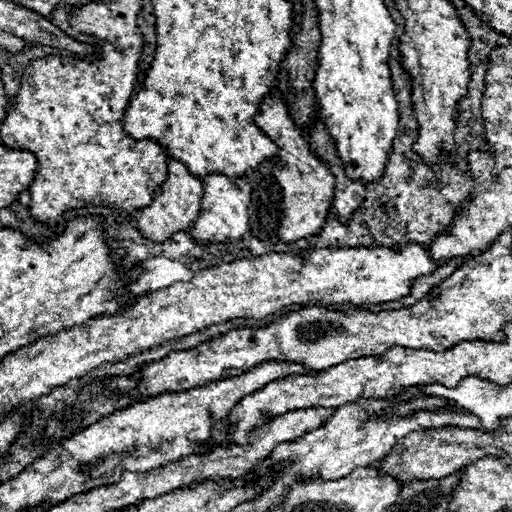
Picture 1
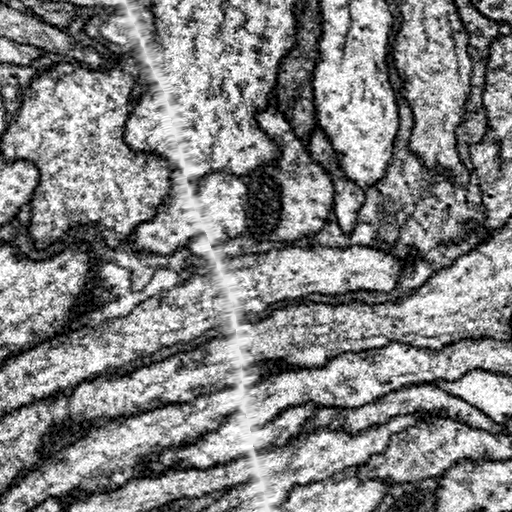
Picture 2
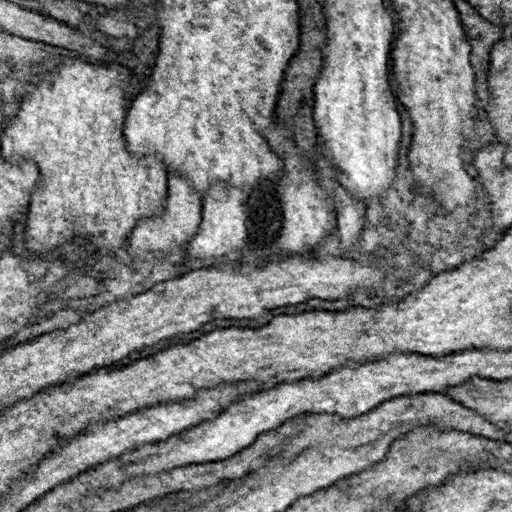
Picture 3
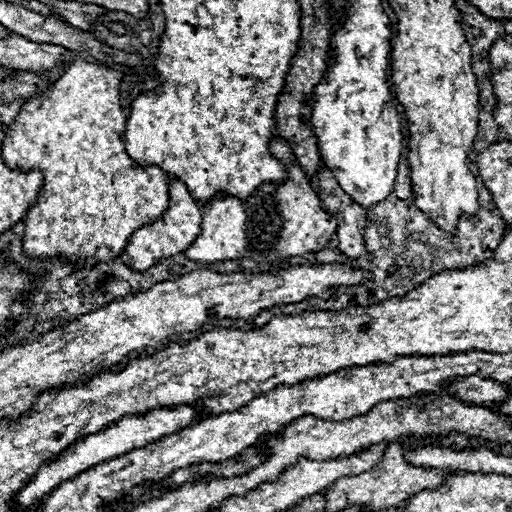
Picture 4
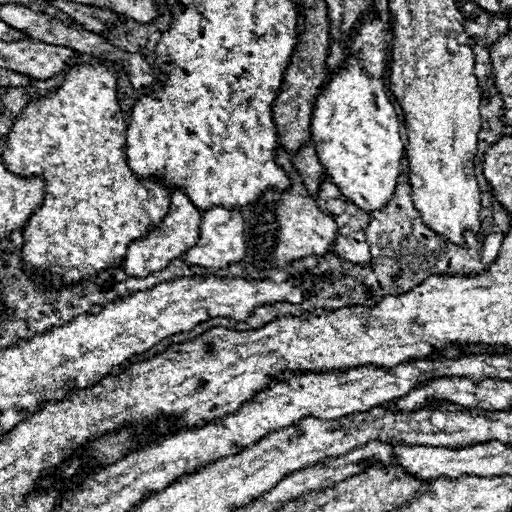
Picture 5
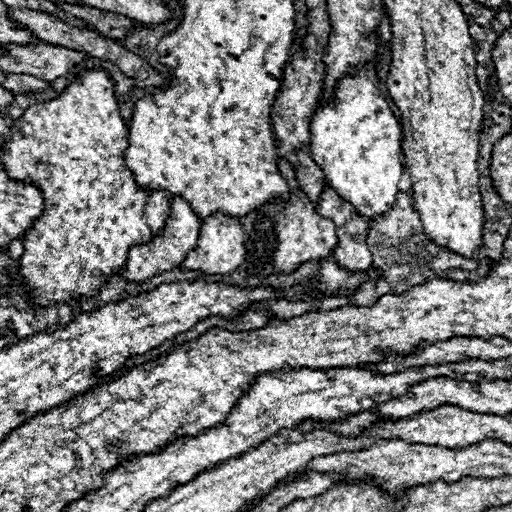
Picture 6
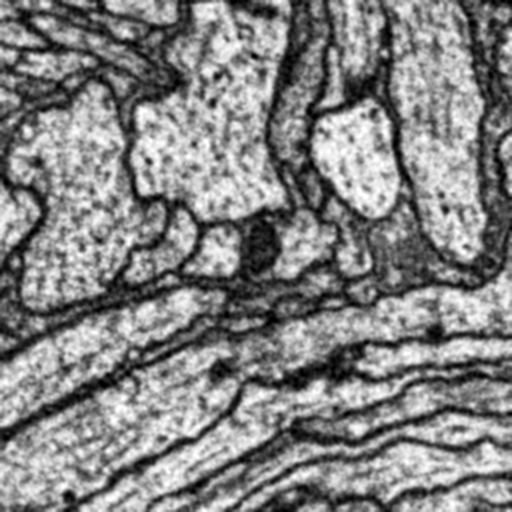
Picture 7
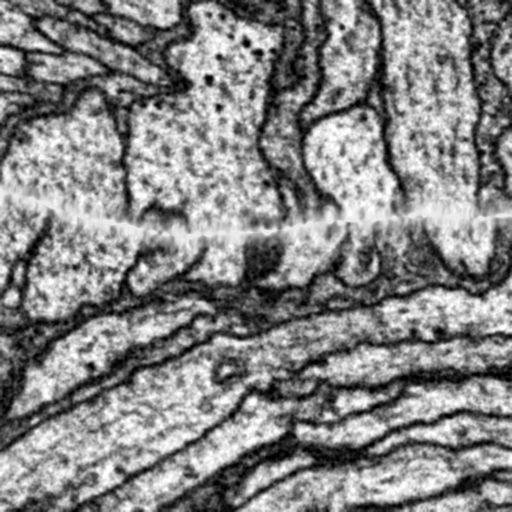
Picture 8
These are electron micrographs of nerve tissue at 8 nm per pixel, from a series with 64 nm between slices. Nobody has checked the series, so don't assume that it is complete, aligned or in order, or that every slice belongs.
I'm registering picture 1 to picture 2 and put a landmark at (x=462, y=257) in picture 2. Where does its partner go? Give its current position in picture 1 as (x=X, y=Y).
(x=463, y=263)

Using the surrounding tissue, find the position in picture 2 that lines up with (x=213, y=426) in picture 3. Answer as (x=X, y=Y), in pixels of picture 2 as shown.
(x=215, y=432)

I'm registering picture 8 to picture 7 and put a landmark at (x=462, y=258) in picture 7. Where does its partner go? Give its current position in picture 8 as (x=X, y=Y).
(x=468, y=258)

